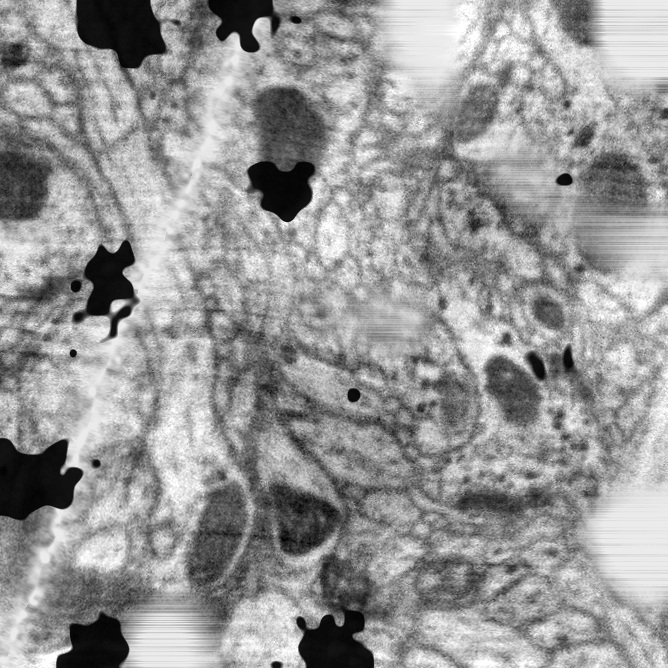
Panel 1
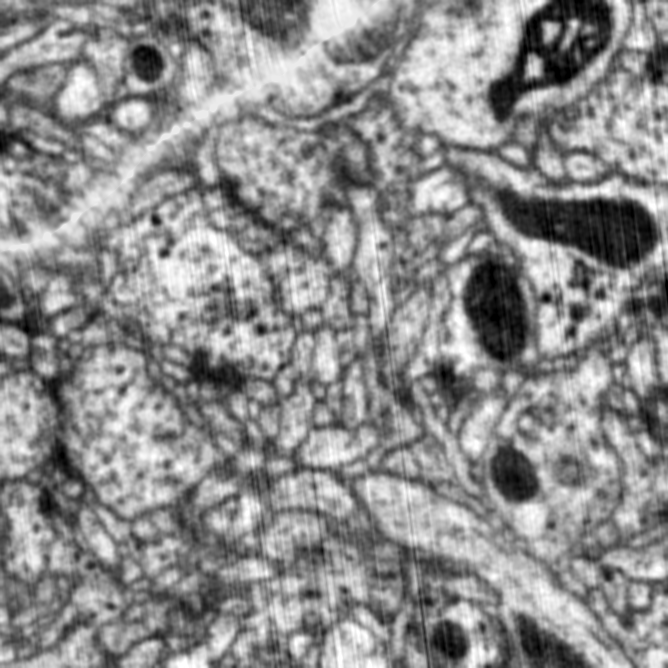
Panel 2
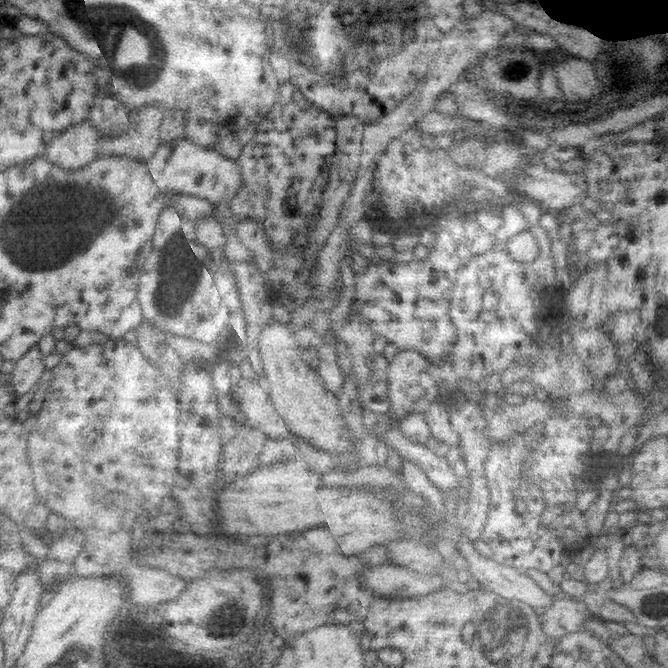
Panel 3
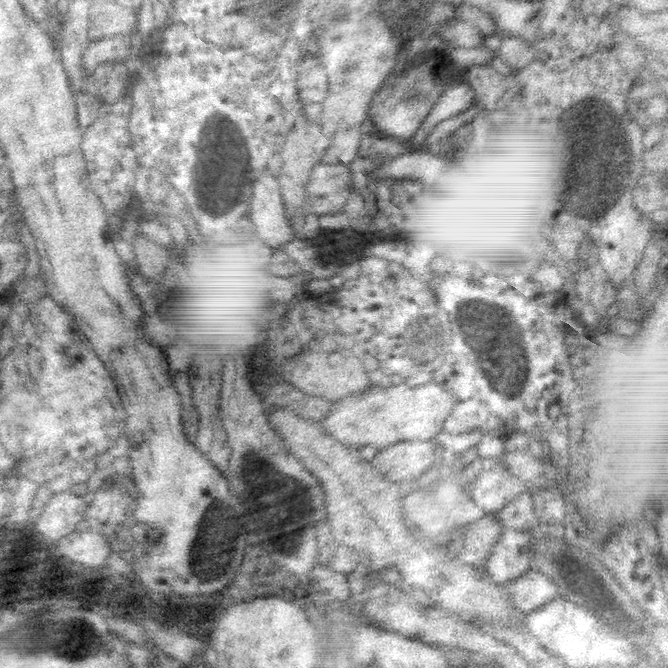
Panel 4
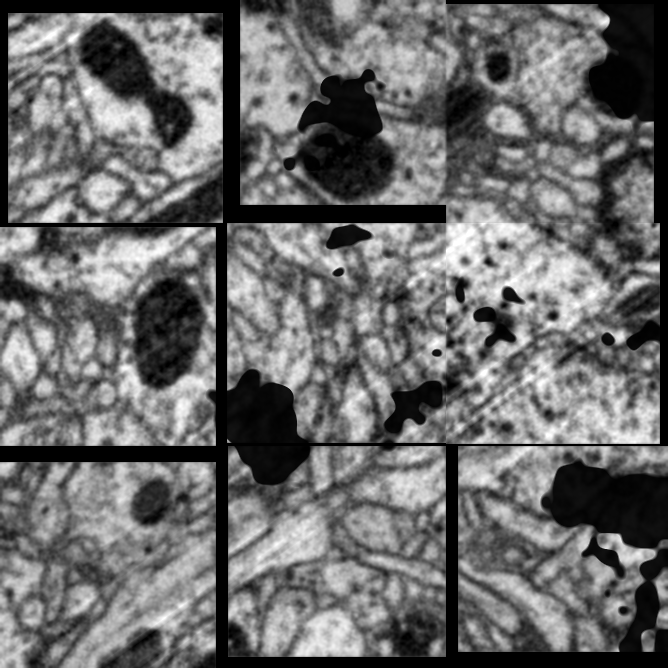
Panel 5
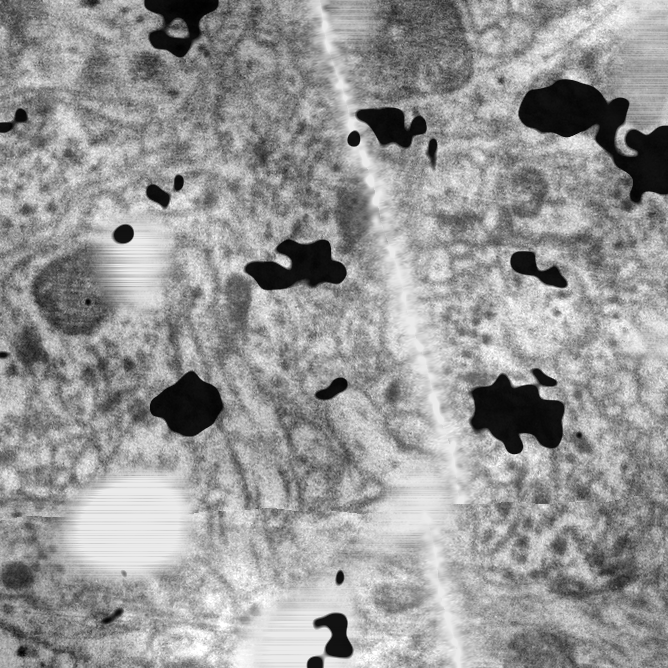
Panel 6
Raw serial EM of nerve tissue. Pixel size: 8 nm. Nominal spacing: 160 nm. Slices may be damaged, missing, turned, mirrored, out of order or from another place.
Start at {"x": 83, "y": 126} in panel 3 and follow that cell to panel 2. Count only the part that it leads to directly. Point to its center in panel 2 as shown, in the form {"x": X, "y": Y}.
{"x": 579, "y": 166}

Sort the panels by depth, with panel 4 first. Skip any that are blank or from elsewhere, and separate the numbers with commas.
4, 1, 6, 3, 2, 5

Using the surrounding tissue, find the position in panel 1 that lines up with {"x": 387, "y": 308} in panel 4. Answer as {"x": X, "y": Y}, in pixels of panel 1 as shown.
{"x": 427, "y": 357}

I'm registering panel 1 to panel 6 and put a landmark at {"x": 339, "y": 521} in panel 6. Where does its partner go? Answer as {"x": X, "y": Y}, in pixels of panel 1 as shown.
{"x": 284, "y": 429}

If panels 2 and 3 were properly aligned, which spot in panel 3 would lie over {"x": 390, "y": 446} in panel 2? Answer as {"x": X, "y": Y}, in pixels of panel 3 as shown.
{"x": 279, "y": 441}

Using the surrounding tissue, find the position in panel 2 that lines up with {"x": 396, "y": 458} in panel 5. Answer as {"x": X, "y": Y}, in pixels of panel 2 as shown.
{"x": 282, "y": 466}

